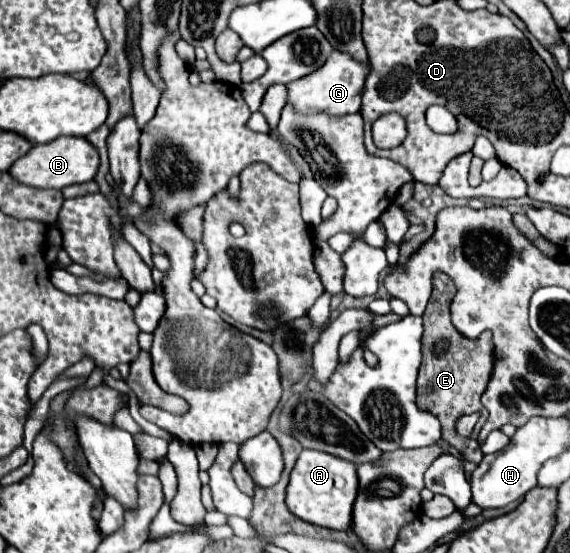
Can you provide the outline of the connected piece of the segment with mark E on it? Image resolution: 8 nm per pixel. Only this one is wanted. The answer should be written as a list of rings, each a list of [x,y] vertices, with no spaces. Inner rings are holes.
[[[438,272],[432,278],[432,298],[424,312],[424,336],[422,336],[422,366],[416,380],[416,402],[420,410],[434,414],[442,425],[442,442],[450,444],[460,452],[460,456],[468,462],[478,464],[482,460],[482,450],[476,442],[480,428],[488,418],[488,410],[482,406],[480,396],[486,390],[486,382],[490,380],[490,370],[494,364],[494,346],[492,334],[482,332],[478,338],[468,340],[450,322],[450,302],[456,294],[454,282]],[[480,412],[480,420],[474,426],[472,438],[462,438],[454,432],[454,422],[458,416]]]

